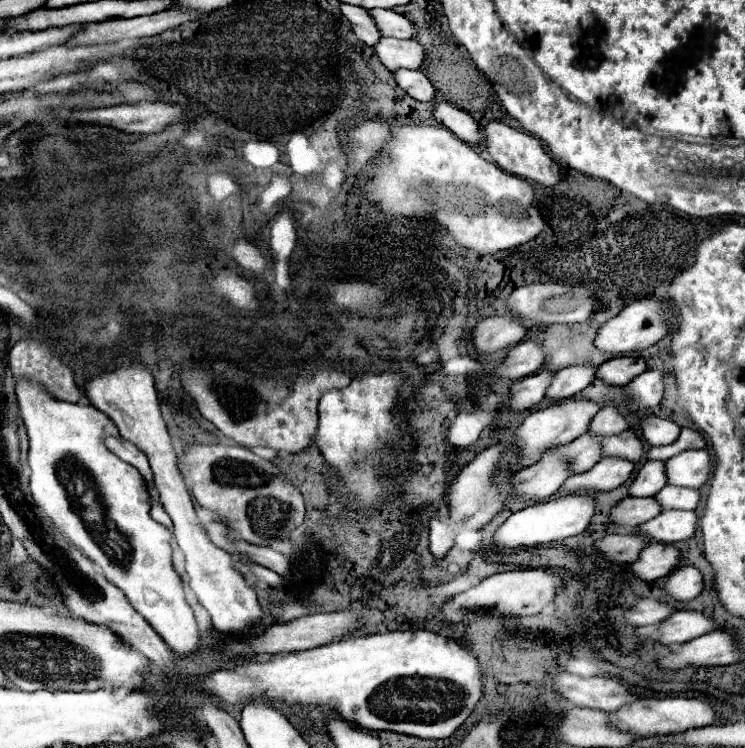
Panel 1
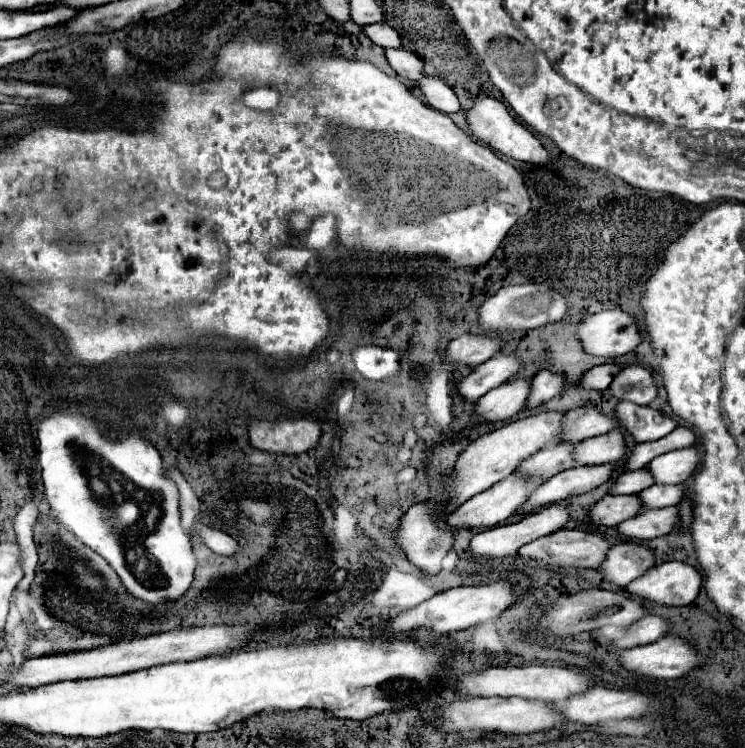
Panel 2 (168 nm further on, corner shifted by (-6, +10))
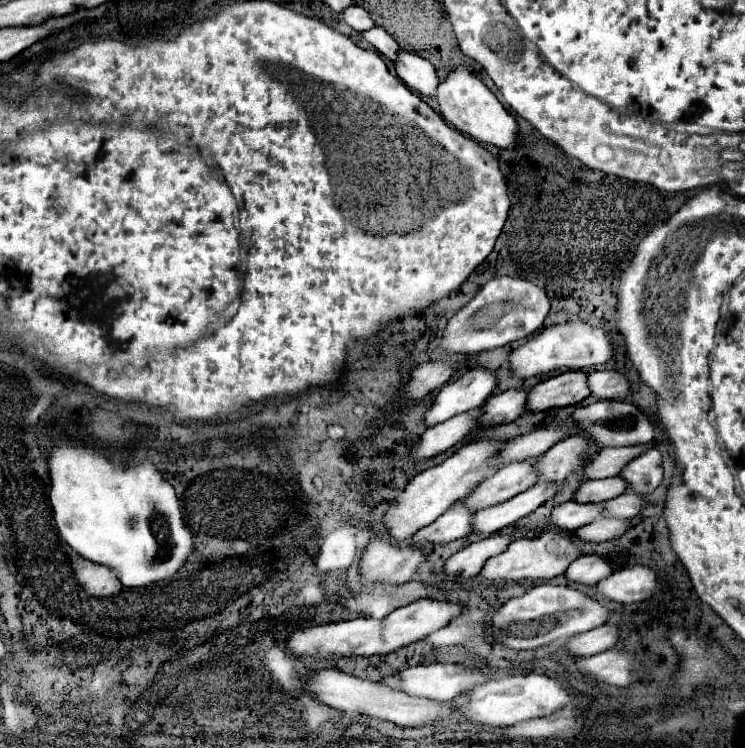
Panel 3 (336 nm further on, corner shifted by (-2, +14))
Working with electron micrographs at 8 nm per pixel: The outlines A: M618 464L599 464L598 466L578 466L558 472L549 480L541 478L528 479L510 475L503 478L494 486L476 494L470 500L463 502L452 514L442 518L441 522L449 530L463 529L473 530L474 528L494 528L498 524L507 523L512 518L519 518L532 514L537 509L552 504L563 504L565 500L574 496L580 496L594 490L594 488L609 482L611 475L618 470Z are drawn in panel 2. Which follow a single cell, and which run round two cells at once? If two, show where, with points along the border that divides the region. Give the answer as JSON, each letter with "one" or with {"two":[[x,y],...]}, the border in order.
{"A":{"two":[[543,482],[513,512],[514,517]]}}

